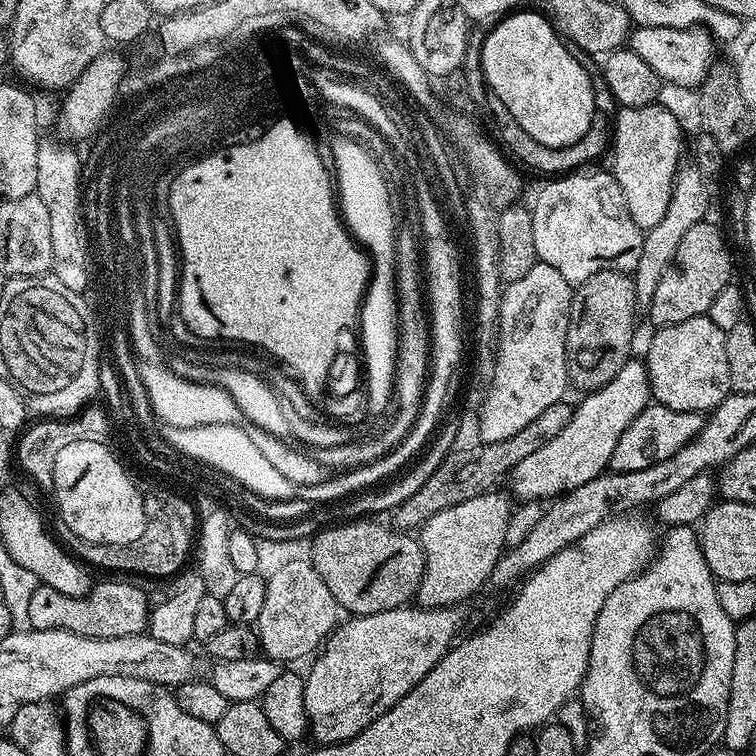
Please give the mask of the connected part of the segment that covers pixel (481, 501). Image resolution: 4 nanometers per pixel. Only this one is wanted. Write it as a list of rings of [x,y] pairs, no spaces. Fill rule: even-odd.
[[[489,490],[481,496],[458,502],[446,510],[438,510],[423,526],[418,529],[421,550],[424,551],[425,566],[421,582],[414,597],[415,603],[422,608],[451,608],[463,605],[483,584],[492,579],[494,566],[506,551],[504,539],[508,529],[508,519],[512,517],[513,505],[508,505],[509,497],[503,496],[500,490]]]

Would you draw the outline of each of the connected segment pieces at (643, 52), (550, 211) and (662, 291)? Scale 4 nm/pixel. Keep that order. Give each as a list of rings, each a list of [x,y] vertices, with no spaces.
[[[662,26],[633,27],[630,33],[630,47],[654,74],[665,84],[677,84],[680,88],[699,89],[709,72],[717,63],[717,41],[709,32],[697,26],[695,28],[663,28]]]
[[[580,170],[575,174],[549,179],[548,185],[537,194],[536,205],[532,204],[530,208],[537,261],[554,266],[554,270],[558,270],[558,274],[562,274],[562,278],[573,286],[586,283],[594,274],[604,270],[635,273],[638,258],[642,258],[644,232],[636,225],[634,218],[630,218],[616,177],[608,170],[592,171],[596,170]]]
[[[701,222],[690,226],[678,242],[676,256],[672,266],[667,268],[658,282],[658,290],[654,290],[654,298],[650,305],[652,320],[656,326],[685,322],[695,316],[703,316],[718,298],[718,290],[722,290],[733,279],[732,256],[728,253],[728,244],[724,236],[709,222]]]

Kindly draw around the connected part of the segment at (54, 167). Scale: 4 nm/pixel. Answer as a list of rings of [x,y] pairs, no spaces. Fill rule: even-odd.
[[[44,138],[40,141],[35,195],[40,196],[42,202],[46,202],[46,211],[50,213],[50,238],[54,241],[52,272],[56,279],[63,280],[72,288],[81,288],[85,280],[85,263],[79,233],[85,228],[85,223],[82,215],[80,156],[72,149],[75,147],[71,143],[56,140]]]

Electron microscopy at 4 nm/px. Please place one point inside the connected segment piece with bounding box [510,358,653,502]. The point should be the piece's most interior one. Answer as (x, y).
(583, 449)

